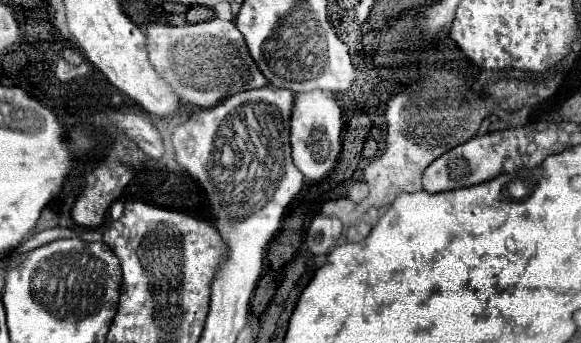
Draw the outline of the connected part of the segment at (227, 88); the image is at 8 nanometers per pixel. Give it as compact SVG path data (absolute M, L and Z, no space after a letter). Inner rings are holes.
M211 19L205 23L171 27L171 25L149 25L147 29L147 51L149 61L167 77L173 85L175 93L187 103L193 103L201 109L215 107L219 101L247 91L247 89L261 89L269 87L269 79L259 71L257 63L249 55L245 39L241 31L235 27L233 21ZM215 53L223 53L223 61Z

